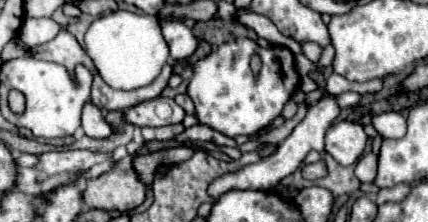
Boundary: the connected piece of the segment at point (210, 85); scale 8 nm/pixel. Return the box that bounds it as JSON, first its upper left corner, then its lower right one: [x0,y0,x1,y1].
[188,38,298,138]

